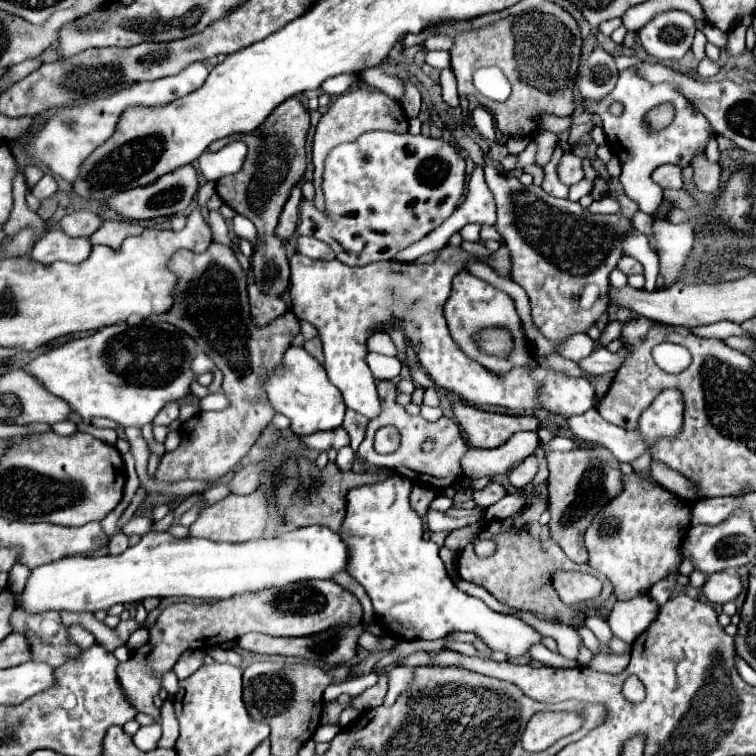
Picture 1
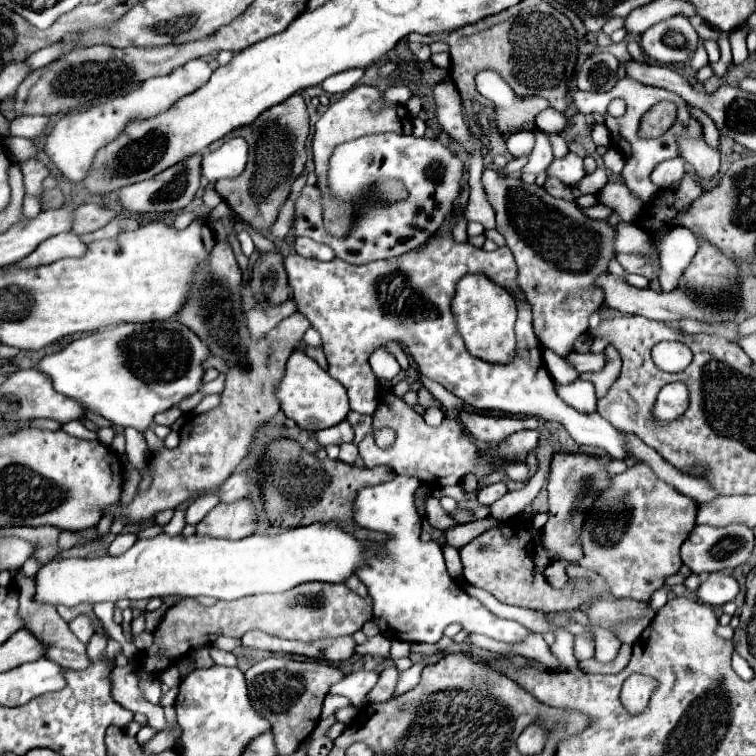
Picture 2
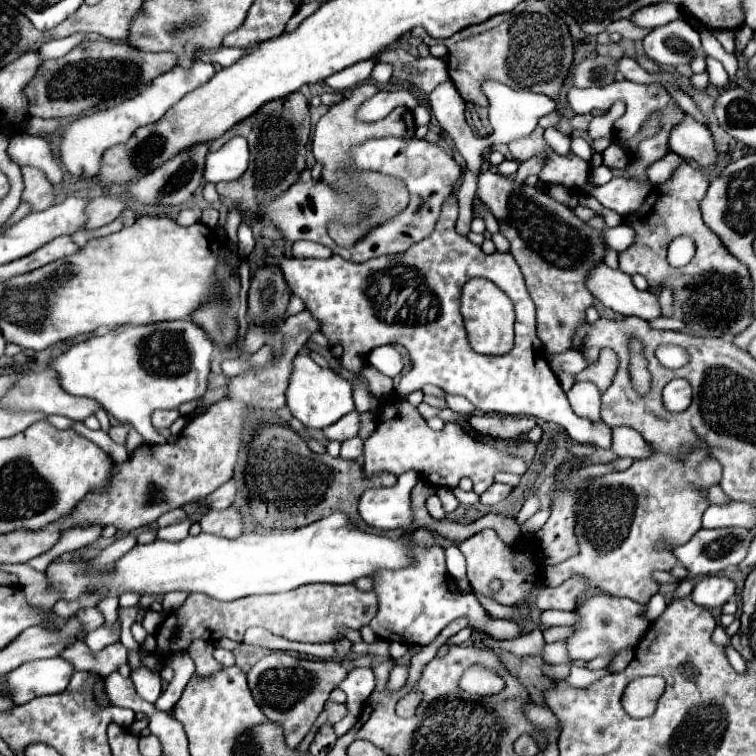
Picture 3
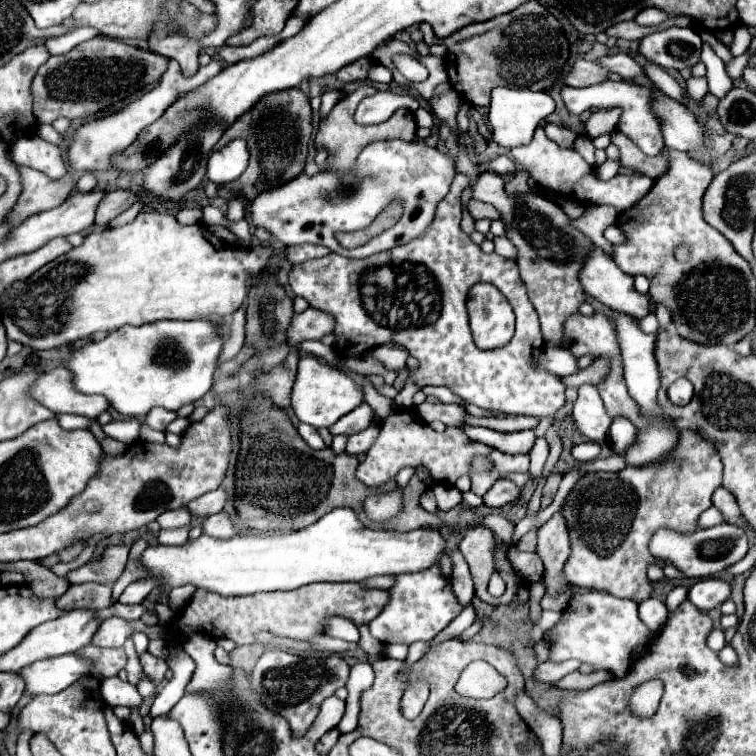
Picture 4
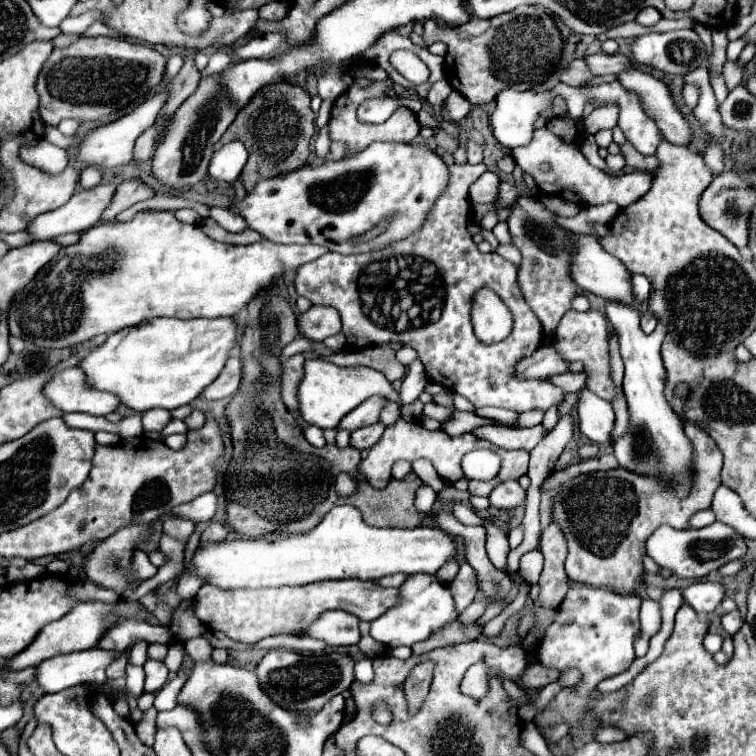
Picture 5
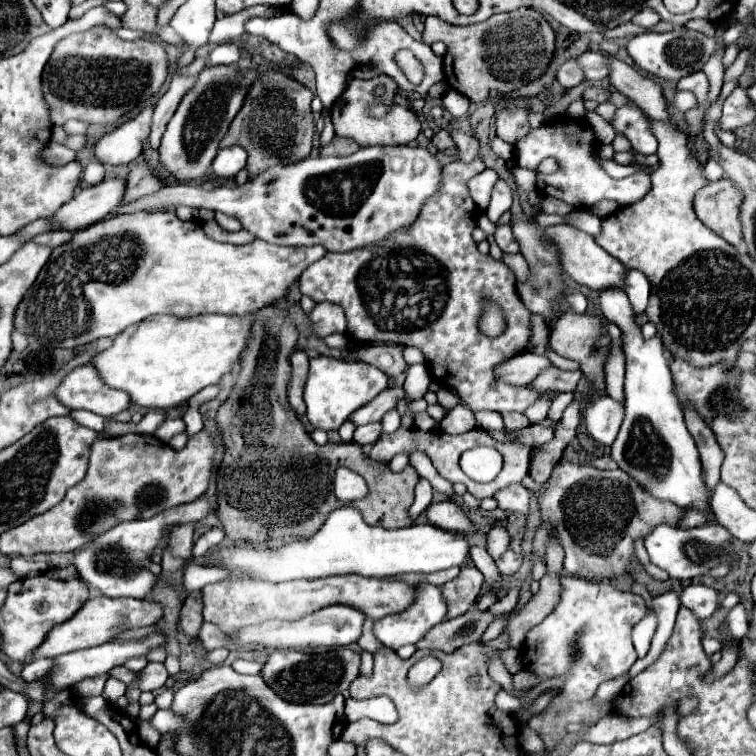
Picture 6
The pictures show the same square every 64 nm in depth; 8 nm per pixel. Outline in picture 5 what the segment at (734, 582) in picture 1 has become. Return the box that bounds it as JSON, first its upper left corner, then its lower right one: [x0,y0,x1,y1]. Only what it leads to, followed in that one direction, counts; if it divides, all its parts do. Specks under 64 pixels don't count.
[684,582,724,614]

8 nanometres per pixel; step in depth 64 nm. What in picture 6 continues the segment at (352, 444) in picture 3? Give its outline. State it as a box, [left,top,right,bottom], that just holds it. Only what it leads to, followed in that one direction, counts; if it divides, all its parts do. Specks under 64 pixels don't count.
[354,422,382,446]

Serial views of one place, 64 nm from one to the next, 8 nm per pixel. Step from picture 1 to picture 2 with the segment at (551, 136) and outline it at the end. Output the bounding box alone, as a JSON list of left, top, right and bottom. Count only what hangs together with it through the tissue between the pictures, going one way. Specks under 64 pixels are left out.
[522,130,552,174]

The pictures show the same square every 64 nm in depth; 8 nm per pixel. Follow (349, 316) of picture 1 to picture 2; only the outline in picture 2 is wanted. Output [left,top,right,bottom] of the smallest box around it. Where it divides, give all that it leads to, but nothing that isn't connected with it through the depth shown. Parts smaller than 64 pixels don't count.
[284,234,688,460]

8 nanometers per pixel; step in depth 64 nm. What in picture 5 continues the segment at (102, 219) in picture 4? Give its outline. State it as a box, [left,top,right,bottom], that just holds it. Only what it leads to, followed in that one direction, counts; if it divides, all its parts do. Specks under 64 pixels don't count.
[102,180,152,222]

